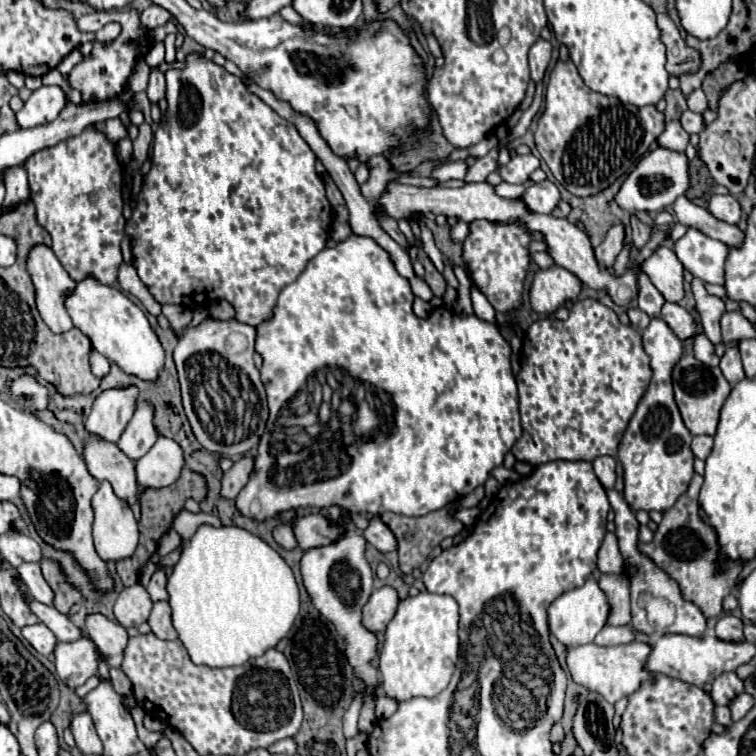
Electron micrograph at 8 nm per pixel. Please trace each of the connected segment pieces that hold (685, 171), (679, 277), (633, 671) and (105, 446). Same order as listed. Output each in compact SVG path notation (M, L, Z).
M657 148L649 152L637 166L635 170L625 178L621 184L619 192L615 194L615 202L629 212L635 210L645 210L645 212L659 212L665 210L675 202L677 196L685 194L689 188L689 162L685 154L667 150L667 148Z
M655 248L639 268L667 302L679 302L683 298L683 264L679 264L679 258L671 248Z
M633 640L631 644L619 644L609 648L597 644L583 644L569 648L567 666L577 684L601 694L607 702L615 704L623 696L629 696L635 690L639 690L643 682L655 682L655 674L645 668L649 654L651 654L651 644L637 640Z
M85 434L83 440L83 460L87 470L97 480L109 480L115 494L125 502L133 504L137 496L137 478L135 478L135 462L123 456L117 444L99 440L99 436Z

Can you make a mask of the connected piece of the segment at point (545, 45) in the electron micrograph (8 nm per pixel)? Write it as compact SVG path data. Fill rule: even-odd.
M539 38L531 50L529 50L529 68L531 68L531 80L539 84L545 76L545 70L551 60L551 44L543 38Z

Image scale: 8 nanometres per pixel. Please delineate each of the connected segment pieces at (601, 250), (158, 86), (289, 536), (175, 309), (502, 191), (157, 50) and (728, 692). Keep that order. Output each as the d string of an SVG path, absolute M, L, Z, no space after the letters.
M621 224L613 226L609 230L609 234L605 236L605 240L595 248L595 260L601 268L611 268L613 266L617 254L623 248L623 236L625 236L625 228Z
M159 68L151 70L149 86L147 86L147 96L151 104L157 104L161 98L165 98L165 74L159 72Z
M283 524L283 526L277 526L273 530L273 538L279 546L283 546L285 550L293 550L297 546L297 540L295 540L295 534L293 534L293 528L289 524Z
M163 304L161 310L163 310L163 314L167 316L167 320L169 320L171 330L175 332L175 336L181 338L183 330L191 324L193 310L191 310L191 308L179 308L179 306L173 306L173 304Z
M528 180L527 182L525 182L525 184L522 185L522 189L514 189L513 184L509 184L503 181L501 184L494 186L494 189L496 194L498 194L501 197L520 198L523 195L525 189L533 184L535 184L534 181Z
M159 42L159 44L155 44L155 46L151 48L151 52L147 52L145 62L147 62L149 66L155 66L155 64L161 64L161 62L163 62L163 56L165 56L165 48L163 48L163 44Z
M725 672L719 678L715 678L713 690L711 690L711 700L717 706L729 706L743 692L745 692L743 680L735 672Z

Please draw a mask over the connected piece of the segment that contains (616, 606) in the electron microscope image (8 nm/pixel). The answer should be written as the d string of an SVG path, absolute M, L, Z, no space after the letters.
M603 574L599 580L599 588L603 588L607 602L611 604L611 616L607 616L607 624L623 626L631 622L629 610L629 580L625 574Z

